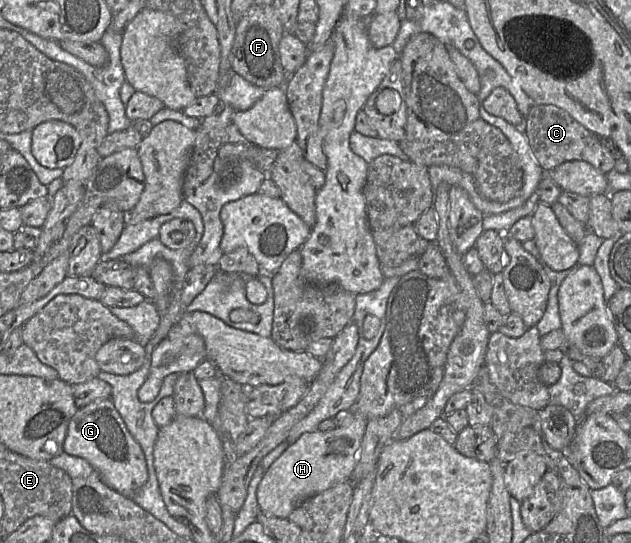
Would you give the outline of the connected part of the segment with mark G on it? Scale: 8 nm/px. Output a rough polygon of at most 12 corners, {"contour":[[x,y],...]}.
{"contour":[[111,398],[78,408],[63,450],[132,498],[144,452]]}

